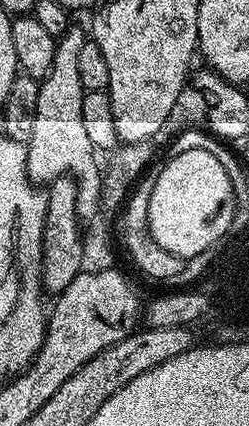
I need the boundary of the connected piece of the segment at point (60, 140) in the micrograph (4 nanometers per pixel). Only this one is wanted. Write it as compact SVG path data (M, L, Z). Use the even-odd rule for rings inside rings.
M71 27L63 37L57 38L56 55L52 59L52 65L46 77L41 78L39 84L39 98L36 101L36 115L32 137L25 144L26 170L31 181L39 186L46 187L49 186L51 181L63 175L69 174L69 176L73 177L78 185L78 215L82 219L97 215L98 204L101 199L102 181L100 161L98 163L97 159L94 158L96 156L94 144L92 139L88 139L88 135L84 132L84 115L82 111L87 92L80 83L80 66L76 63L76 59L80 55L80 47L84 47L87 39L87 34L82 34L77 27Z

